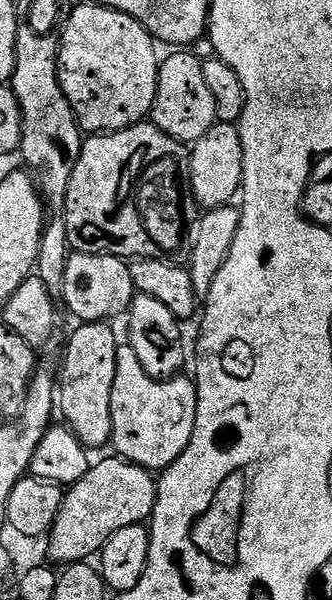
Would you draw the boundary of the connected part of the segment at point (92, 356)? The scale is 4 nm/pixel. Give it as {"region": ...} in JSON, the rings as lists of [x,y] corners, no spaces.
{"region":[[[109,322],[76,325],[77,329],[69,336],[65,357],[59,368],[59,416],[79,438],[86,450],[101,448],[113,438],[111,426],[111,389],[115,386],[117,369],[117,349],[119,339],[114,325]]]}

